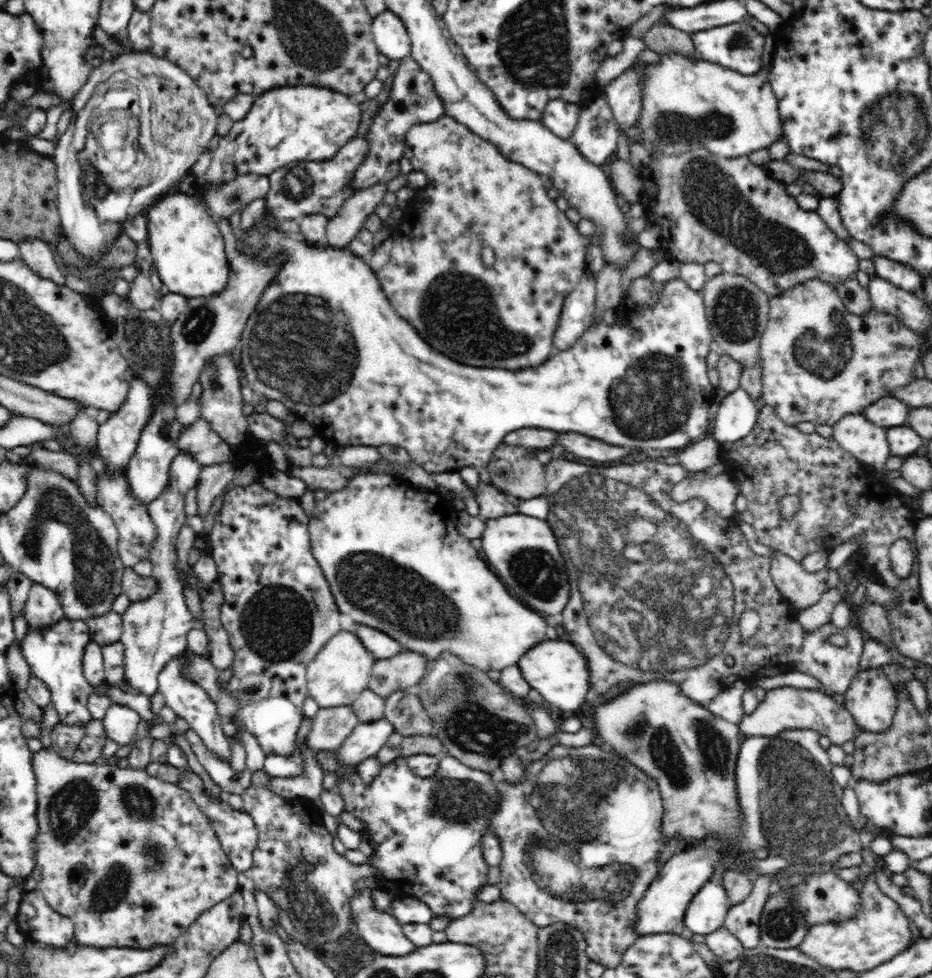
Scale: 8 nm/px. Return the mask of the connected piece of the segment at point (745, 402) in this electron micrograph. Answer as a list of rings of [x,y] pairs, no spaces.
[[[738,387],[736,392],[728,393],[720,403],[709,435],[716,439],[720,447],[722,444],[730,444],[752,432],[758,414],[756,402],[746,393],[746,390]]]

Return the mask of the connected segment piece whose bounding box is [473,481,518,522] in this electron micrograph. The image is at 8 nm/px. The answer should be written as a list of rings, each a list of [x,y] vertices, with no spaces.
[[[480,481],[473,488],[473,492],[479,504],[477,518],[484,522],[492,518],[502,518],[502,516],[518,513],[516,506],[512,505],[506,498],[506,494],[494,484],[490,485],[490,483]]]

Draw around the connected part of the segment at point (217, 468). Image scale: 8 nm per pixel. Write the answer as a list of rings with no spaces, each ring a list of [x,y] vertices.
[[[231,460],[222,464],[205,466],[200,473],[197,485],[198,514],[196,516],[205,518],[214,498],[228,486],[236,470]]]

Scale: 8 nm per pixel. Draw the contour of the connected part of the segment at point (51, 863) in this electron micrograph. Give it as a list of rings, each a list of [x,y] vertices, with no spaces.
[[[54,747],[45,748],[32,753],[32,766],[36,775],[37,792],[37,835],[35,842],[36,866],[32,870],[32,878],[36,880],[36,889],[43,895],[51,909],[71,918],[75,925],[73,947],[90,947],[96,949],[138,948],[150,949],[154,946],[173,946],[193,922],[206,910],[216,906],[218,902],[230,898],[239,891],[238,872],[231,865],[228,855],[222,849],[218,835],[212,829],[210,819],[206,819],[204,811],[194,804],[194,799],[186,789],[178,783],[171,783],[158,778],[146,769],[132,767],[121,768],[117,764],[96,764],[66,759]]]

